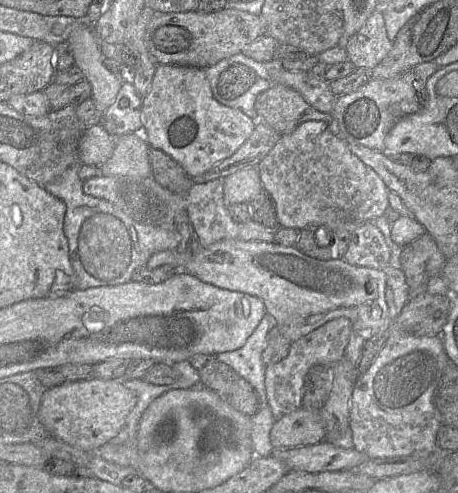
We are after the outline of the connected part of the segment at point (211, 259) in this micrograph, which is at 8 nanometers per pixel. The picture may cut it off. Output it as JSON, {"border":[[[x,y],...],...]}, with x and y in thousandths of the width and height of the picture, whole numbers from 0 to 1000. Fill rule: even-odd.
{"border":[[[491,485],[443,503],[424,517],[404,517],[382,507],[358,507],[334,515],[319,544],[336,546],[354,538],[373,538],[389,550],[404,550],[448,574],[537,594],[568,604],[583,635],[600,647],[616,677],[642,694],[675,677],[710,655],[745,643],[760,645],[777,673],[801,673],[803,682],[849,665],[852,643],[843,609],[845,558],[838,548],[773,540],[751,523],[697,527],[662,513],[644,499],[616,499],[603,489],[533,489]]]}

